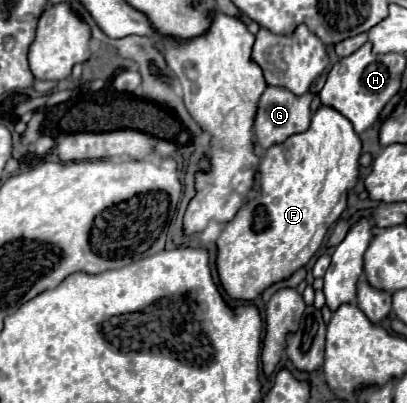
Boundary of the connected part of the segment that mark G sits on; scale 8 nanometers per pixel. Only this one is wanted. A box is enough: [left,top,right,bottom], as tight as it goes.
[254,86,312,150]

